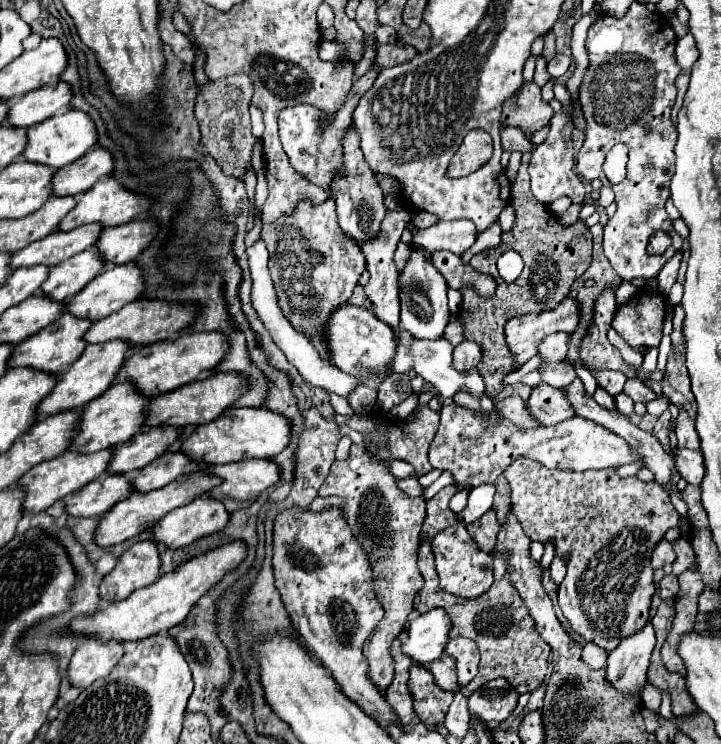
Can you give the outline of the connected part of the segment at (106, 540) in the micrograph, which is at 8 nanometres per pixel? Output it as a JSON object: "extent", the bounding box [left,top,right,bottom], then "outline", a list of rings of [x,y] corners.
{"extent":[94,471,220,547],"outline":[[[194,471],[188,475],[188,481],[172,481],[166,487],[160,487],[156,491],[148,491],[148,493],[132,493],[132,497],[124,497],[120,499],[108,513],[102,515],[96,531],[94,531],[94,543],[98,547],[112,547],[118,545],[126,539],[132,539],[136,535],[140,535],[142,531],[150,529],[160,517],[164,517],[166,513],[170,513],[172,509],[190,503],[192,499],[200,497],[200,493],[204,493],[204,489],[212,489],[212,485],[218,485],[220,481],[216,481],[216,477],[208,477],[202,471]]]}

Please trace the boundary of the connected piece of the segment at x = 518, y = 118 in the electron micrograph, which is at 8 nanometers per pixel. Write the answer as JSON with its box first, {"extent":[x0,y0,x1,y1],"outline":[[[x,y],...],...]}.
{"extent":[502,85,554,135],"outline":[[[524,85],[520,87],[516,97],[504,103],[502,123],[510,127],[520,127],[524,133],[532,135],[546,127],[552,115],[554,115],[552,107],[540,97],[540,87]]]}

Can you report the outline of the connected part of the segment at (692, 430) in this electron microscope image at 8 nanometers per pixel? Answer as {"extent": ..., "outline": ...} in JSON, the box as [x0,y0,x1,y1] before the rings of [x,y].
{"extent":[676,409,700,451],"outline":[[[680,409],[680,415],[678,415],[676,437],[678,437],[678,447],[686,447],[686,449],[694,449],[694,451],[700,449],[700,439],[698,439],[694,421],[688,419],[684,409]]]}

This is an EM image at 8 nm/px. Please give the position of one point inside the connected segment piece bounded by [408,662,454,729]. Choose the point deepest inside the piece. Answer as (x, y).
(430, 702)

